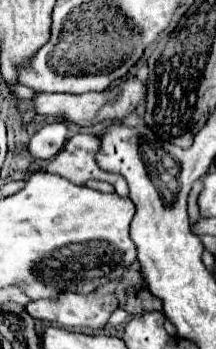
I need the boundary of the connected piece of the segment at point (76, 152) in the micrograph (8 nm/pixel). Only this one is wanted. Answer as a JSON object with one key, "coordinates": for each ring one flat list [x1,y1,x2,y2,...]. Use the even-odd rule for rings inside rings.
{"coordinates":[[75,134,67,142,67,146,55,158,49,160,47,172,63,176,69,182,79,184,79,186,83,186,91,178,105,180,115,186,117,194,121,194,121,196,129,194,129,188,127,188,127,182,123,176,105,172,97,166,95,156,97,156,99,148,101,148,101,140,95,134]]}

